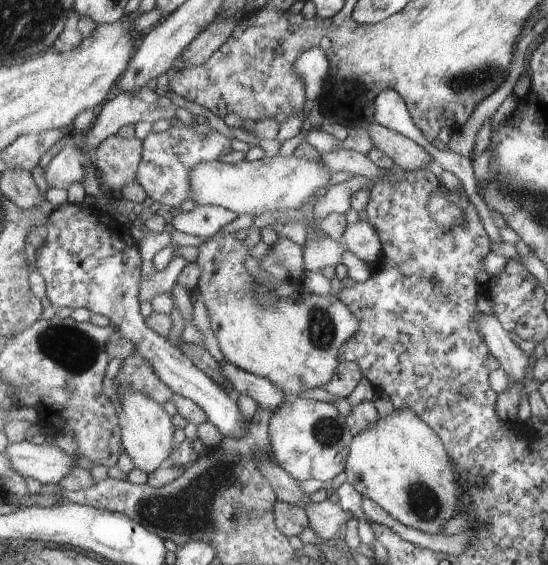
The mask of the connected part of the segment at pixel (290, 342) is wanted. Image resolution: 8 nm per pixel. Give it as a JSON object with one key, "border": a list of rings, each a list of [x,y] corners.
{"border":[[[227,232],[213,236],[198,247],[198,251],[196,263],[202,269],[198,291],[204,299],[210,326],[226,360],[251,374],[271,380],[289,398],[303,397],[306,391],[322,388],[335,378],[340,363],[339,350],[347,339],[357,334],[362,327],[359,318],[341,299],[328,294],[319,296],[298,285],[295,286],[294,295],[281,297],[269,306],[259,306],[255,300],[253,276],[247,270],[247,260],[249,256],[257,258],[257,261],[263,260],[271,252],[271,246],[262,241],[257,246],[249,248],[234,233]]]}

